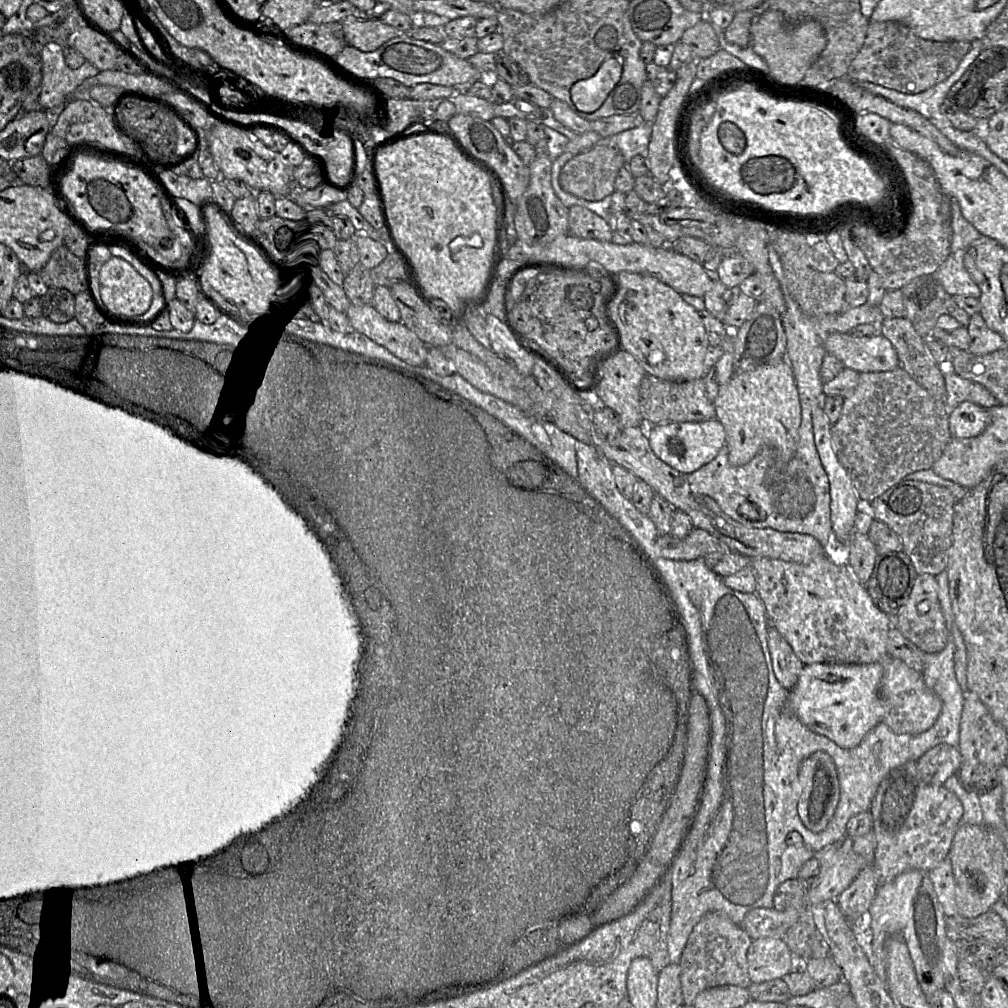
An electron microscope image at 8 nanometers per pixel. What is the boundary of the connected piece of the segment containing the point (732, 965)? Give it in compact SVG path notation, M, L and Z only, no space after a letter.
M721 912L703 915L689 935L680 957L680 981L683 1005L692 1005L702 991L724 985L749 988L747 952L753 939L730 918Z

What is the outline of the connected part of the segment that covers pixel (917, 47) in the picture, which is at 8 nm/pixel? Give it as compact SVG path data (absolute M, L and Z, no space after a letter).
M870 21L863 46L850 63L847 78L871 82L905 94L917 94L947 79L971 49L971 42L937 42L918 37L896 21Z

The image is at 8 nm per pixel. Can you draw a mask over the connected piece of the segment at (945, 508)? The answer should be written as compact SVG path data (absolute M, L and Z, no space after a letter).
M904 479L872 502L875 519L889 526L901 539L903 552L919 574L933 576L946 571L952 546L953 514L956 503L942 486Z

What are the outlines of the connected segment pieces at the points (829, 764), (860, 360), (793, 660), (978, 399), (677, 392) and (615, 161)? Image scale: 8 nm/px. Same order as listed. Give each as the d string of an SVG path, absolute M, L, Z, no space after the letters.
M818 751L801 762L798 776L801 786L798 815L807 829L815 833L821 832L832 819L840 800L836 766L826 752Z
M834 332L827 336L824 347L843 362L845 367L863 372L884 372L899 367L899 358L892 343L881 333L858 337Z
M771 625L768 626L768 646L774 674L781 686L790 692L796 685L805 665L794 653L789 643Z
M946 359L938 364L943 373L946 387L944 401L947 414L950 414L960 403L972 402L985 409L999 405L999 401L981 384L960 377L951 362Z
M645 375L639 385L639 407L643 420L652 425L703 422L716 418L713 401L706 395L704 378L675 382Z
M596 144L572 157L560 170L558 182L561 188L578 198L591 202L601 201L615 191L614 182L619 170L626 165L616 147Z

